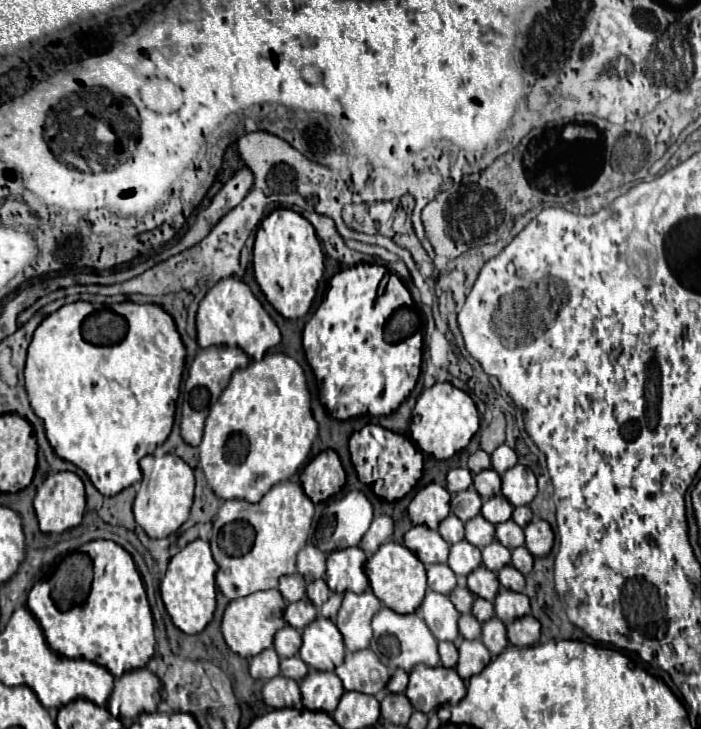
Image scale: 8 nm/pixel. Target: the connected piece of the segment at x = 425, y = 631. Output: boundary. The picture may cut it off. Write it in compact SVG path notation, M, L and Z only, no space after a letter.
M381 608L373 616L373 640L371 650L377 654L377 658L387 668L401 668L405 672L411 672L415 664L427 664L427 666L439 666L439 654L437 654L437 640L433 638L431 630L427 628L425 620L417 614L397 614L391 608Z

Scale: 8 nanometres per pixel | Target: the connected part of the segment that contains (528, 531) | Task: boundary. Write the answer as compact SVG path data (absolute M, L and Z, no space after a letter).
M535 518L527 528L525 528L525 548L533 556L545 556L553 546L553 530L545 520Z

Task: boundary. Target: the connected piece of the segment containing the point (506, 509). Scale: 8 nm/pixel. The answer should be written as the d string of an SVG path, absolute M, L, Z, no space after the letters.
M493 496L489 500L483 502L483 510L481 514L491 522L491 524L499 524L511 518L513 514L513 506L507 502L507 498L503 496Z

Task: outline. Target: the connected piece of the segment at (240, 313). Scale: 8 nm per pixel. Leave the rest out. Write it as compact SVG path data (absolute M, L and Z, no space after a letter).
M225 278L217 282L201 300L197 310L197 344L207 346L239 346L253 360L263 358L263 354L277 346L281 340L277 324L265 312L261 302L253 296L249 286L237 278Z

